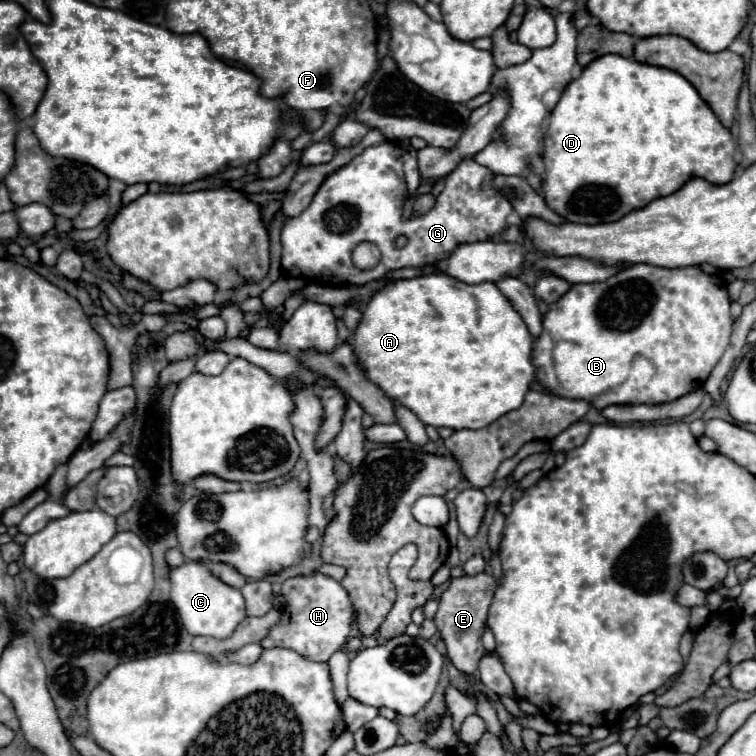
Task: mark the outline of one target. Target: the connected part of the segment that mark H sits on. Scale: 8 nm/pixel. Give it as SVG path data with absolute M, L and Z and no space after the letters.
M316 570L314 574L294 576L282 582L280 594L284 596L286 604L280 612L278 624L272 626L266 638L260 642L262 648L292 648L306 658L326 662L336 650L346 646L354 622L354 606L350 594L338 580Z

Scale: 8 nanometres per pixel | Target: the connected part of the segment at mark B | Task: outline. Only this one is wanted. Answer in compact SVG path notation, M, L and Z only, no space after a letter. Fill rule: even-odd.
M630 264L616 276L608 278L606 282L594 282L594 284L574 284L570 290L554 302L554 306L548 310L544 316L544 328L540 338L536 338L534 346L534 366L542 368L538 374L538 380L552 390L554 394L560 394L564 398L580 398L590 402L596 408L606 408L610 404L662 404L662 402L672 402L696 388L700 388L706 378L710 376L712 368L716 362L722 358L730 332L732 332L732 316L730 316L730 298L728 298L728 288L726 280L718 274L704 274L698 266L686 266L686 268L660 268L652 264Z

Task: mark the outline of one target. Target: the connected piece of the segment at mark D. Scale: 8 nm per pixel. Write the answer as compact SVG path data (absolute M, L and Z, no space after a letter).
M606 54L590 62L582 76L566 86L560 102L552 110L542 154L546 166L544 200L568 222L616 222L656 198L674 194L690 178L706 176L712 184L730 182L736 170L734 152L736 142L730 128L716 118L684 76L668 68Z

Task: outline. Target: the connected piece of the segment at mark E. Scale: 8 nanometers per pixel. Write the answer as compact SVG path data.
M476 574L476 576L462 576L452 578L446 592L440 596L440 608L436 612L436 626L444 638L448 658L452 664L466 676L472 676L478 670L478 660L486 654L482 646L482 632L486 628L486 616L490 602L494 598L496 590L496 578L492 574Z

